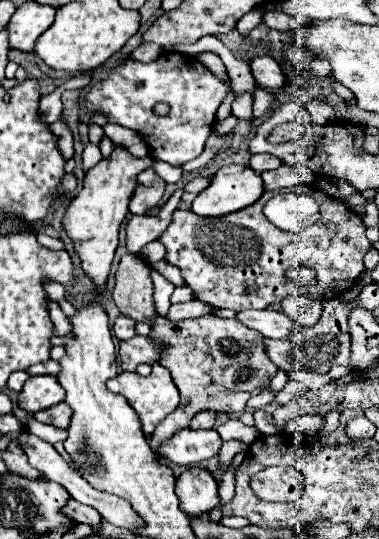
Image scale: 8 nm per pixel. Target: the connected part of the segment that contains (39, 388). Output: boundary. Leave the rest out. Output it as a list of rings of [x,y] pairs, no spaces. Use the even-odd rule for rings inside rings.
[[[33,376],[19,392],[19,406],[31,414],[63,402],[63,388],[55,376]]]

